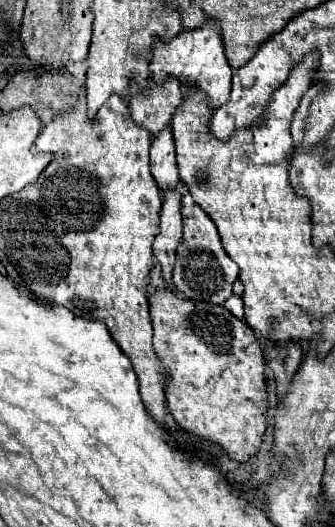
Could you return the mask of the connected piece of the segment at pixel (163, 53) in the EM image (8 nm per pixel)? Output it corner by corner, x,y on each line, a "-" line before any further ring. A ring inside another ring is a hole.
208,21
200,29
182,31
168,43
156,43
152,55
154,55
150,63
152,79
164,79
164,75
172,75
184,87
192,83
192,87
200,87
200,91
208,95
208,103
212,103
212,109
218,109
228,101
232,67
228,65
226,55
224,55
224,45
222,45
218,23

